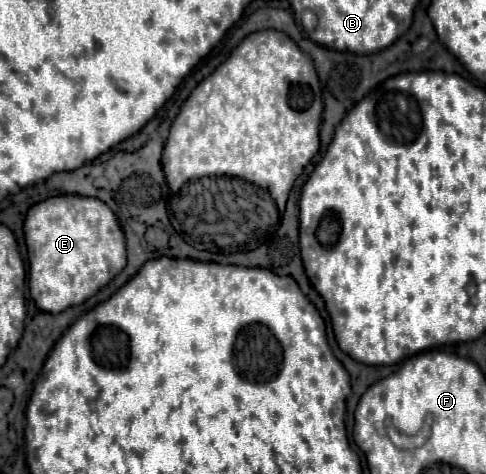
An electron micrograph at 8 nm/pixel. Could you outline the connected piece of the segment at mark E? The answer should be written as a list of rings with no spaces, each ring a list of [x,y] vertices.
[[[79,194],[53,196],[37,202],[25,216],[25,244],[29,248],[29,292],[35,304],[45,312],[61,312],[67,306],[75,306],[93,296],[101,286],[113,280],[125,268],[125,238],[111,208],[99,198],[87,198]]]

